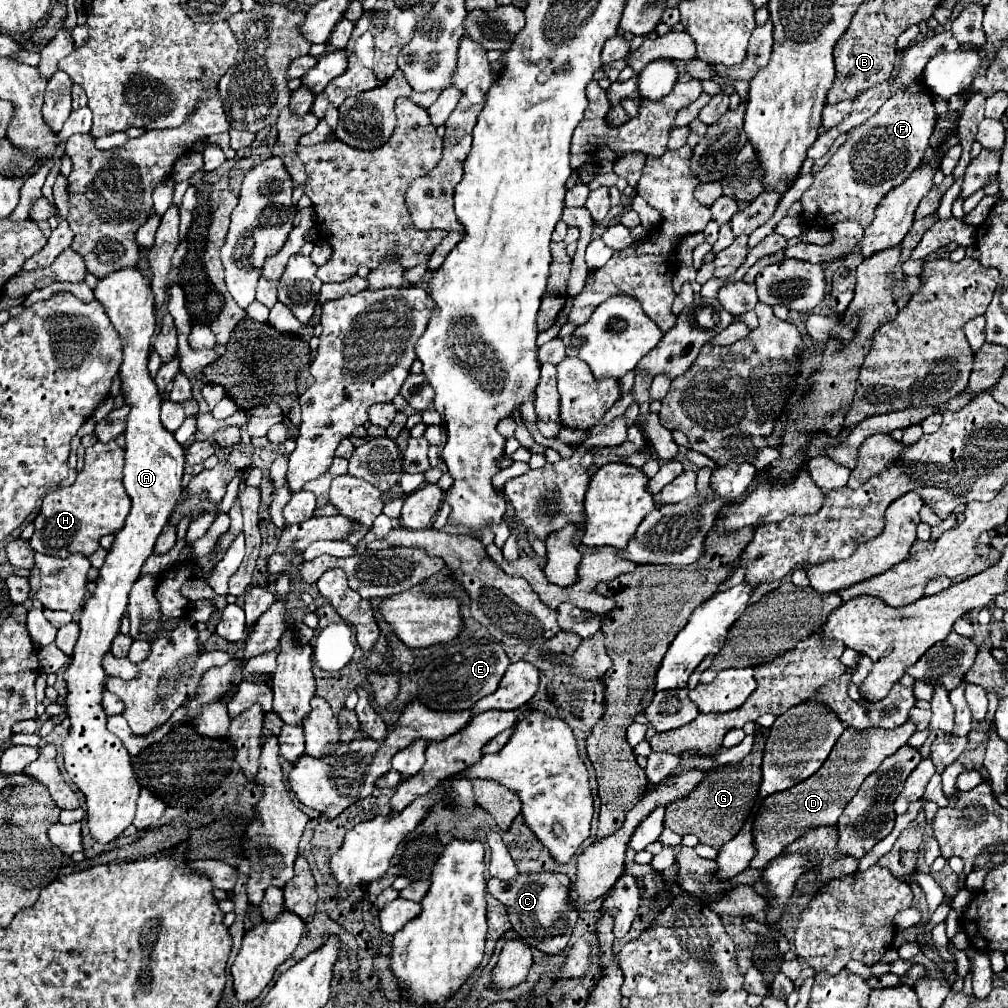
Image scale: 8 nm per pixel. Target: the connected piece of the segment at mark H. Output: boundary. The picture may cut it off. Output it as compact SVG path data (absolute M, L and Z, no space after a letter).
M109 441L107 445L95 443L85 451L85 467L77 473L71 487L57 487L45 495L39 515L35 517L35 533L31 545L35 551L55 557L69 557L71 553L91 555L99 549L99 539L117 533L125 525L131 509L131 499L123 487L123 449Z

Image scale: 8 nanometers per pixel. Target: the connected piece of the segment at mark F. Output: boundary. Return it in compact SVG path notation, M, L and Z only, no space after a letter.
M943 31L907 47L897 75L891 77L891 97L871 119L847 131L847 141L837 149L827 165L815 173L813 185L803 193L803 219L807 223L813 221L813 225L831 229L835 223L855 217L863 227L867 227L873 221L877 203L919 167L937 123L933 99L925 87L921 87L919 77L925 67L925 59L929 59L937 47L949 47L949 51L955 51L959 43L953 39L951 31Z

